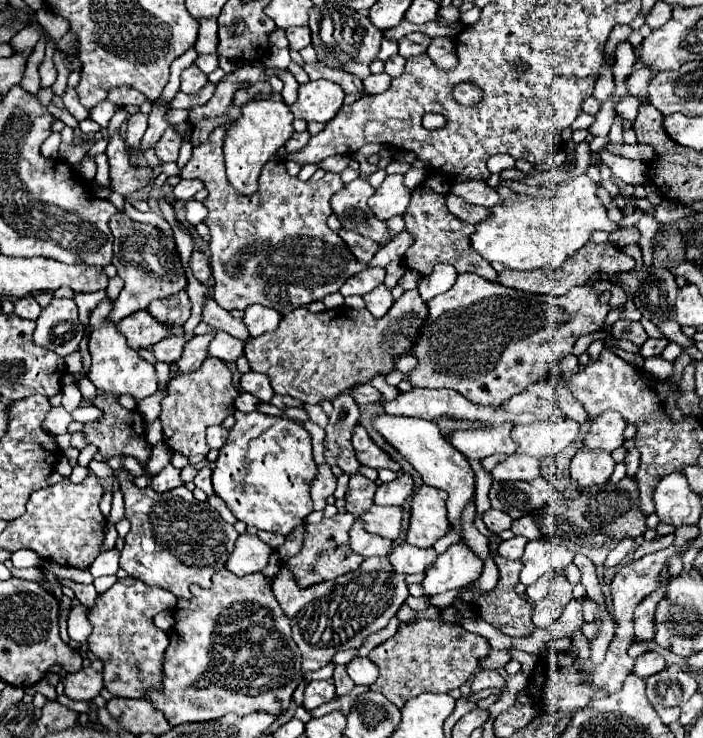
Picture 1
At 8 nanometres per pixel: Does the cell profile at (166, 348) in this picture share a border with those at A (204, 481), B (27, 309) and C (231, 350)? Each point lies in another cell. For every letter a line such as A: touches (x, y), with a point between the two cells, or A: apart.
A: apart
B: apart
C: apart

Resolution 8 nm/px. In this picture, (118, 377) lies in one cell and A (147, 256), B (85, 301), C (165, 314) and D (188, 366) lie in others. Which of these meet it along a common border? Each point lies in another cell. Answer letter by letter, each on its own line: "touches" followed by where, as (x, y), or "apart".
A: touches (108, 315)
B: touches (94, 308)
C: apart
D: apart

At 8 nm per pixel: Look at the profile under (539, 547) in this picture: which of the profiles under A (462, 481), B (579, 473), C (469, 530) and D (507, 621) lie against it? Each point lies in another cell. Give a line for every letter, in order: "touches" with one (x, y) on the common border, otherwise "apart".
A: apart
B: apart
C: apart
D: touches (521, 570)

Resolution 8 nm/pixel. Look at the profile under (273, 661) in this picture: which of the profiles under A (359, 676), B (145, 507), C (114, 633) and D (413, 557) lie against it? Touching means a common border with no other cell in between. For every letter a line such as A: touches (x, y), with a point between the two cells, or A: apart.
A: apart
B: touches (199, 585)
C: touches (161, 668)
D: apart

